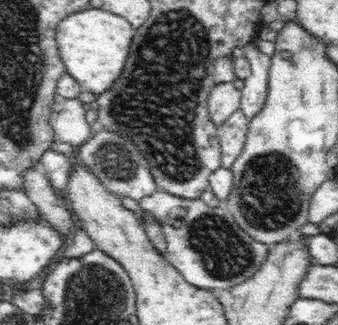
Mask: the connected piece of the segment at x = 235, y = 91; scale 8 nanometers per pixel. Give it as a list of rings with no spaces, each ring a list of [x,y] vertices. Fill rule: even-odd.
[[[224,81],[214,85],[209,92],[207,108],[209,117],[218,126],[236,109],[240,108],[241,86],[237,82]]]

